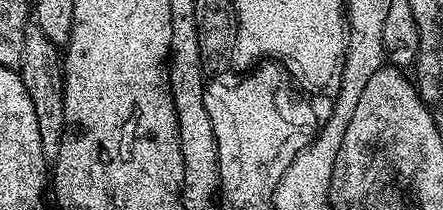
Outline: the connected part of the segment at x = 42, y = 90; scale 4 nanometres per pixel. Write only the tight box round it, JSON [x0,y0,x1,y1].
[19,25,67,160]

